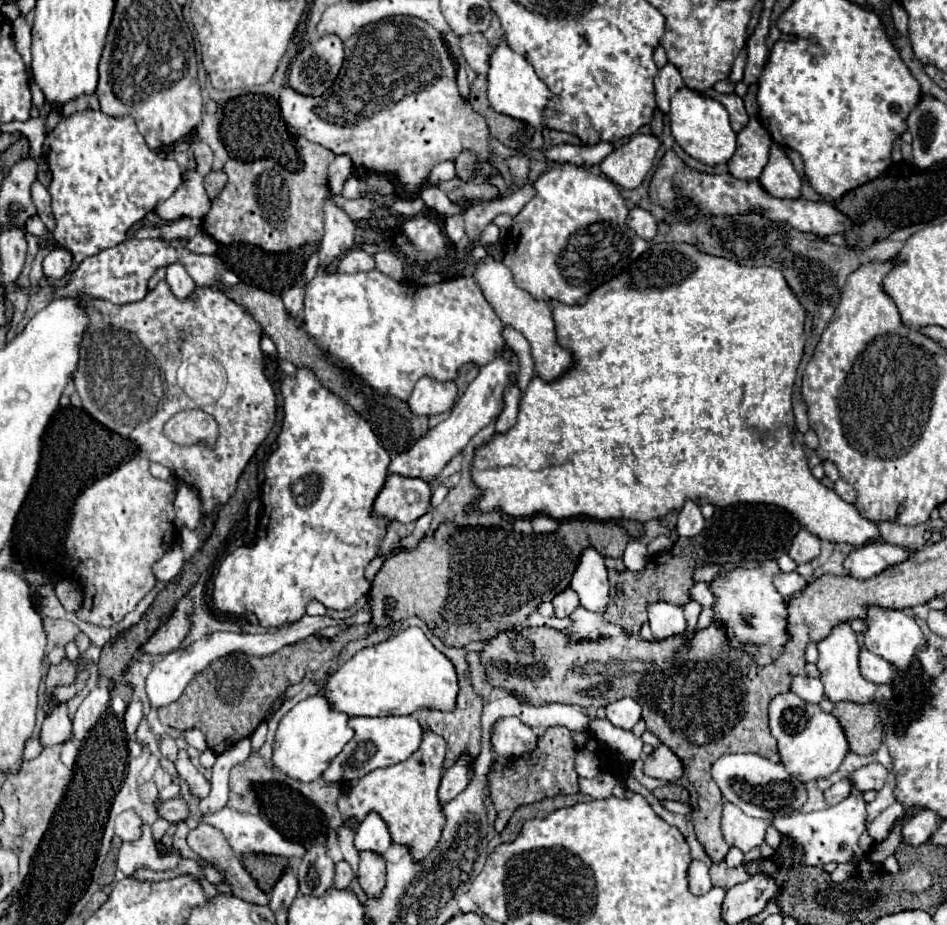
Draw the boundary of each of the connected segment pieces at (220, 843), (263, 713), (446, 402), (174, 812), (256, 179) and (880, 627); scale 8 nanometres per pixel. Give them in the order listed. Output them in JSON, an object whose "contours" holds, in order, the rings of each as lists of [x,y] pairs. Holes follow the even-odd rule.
{"contours":[[[[200,822],[198,828],[190,830],[188,846],[200,858],[204,858],[208,864],[212,864],[216,870],[224,874],[226,884],[232,888],[232,894],[236,898],[260,906],[268,904],[268,896],[258,888],[254,878],[244,870],[242,860],[234,854],[228,840],[218,828]]],[[[350,626],[346,632],[332,640],[308,636],[306,640],[284,646],[282,650],[264,658],[246,654],[226,656],[210,664],[210,668],[202,672],[202,676],[196,676],[176,702],[160,708],[158,718],[162,724],[168,724],[172,728],[202,730],[208,748],[216,754],[222,754],[238,740],[250,736],[258,728],[258,724],[266,720],[268,712],[284,694],[288,684],[300,682],[308,672],[318,672],[324,664],[332,662],[332,658],[336,658],[350,640],[360,640],[366,636],[368,626]]],[[[424,376],[414,386],[408,406],[418,416],[438,416],[442,412],[452,410],[454,400],[456,400],[454,382],[438,382],[434,378]]],[[[172,798],[172,800],[160,800],[158,808],[156,808],[158,816],[166,822],[180,822],[180,820],[186,820],[188,816],[188,808],[184,804],[184,800],[180,798]]],[[[296,136],[296,150],[302,162],[302,168],[296,172],[288,172],[272,158],[262,158],[254,162],[242,162],[230,158],[224,164],[224,172],[228,174],[228,184],[212,200],[212,208],[204,216],[202,228],[220,244],[244,242],[244,244],[256,244],[266,252],[284,252],[300,248],[308,242],[318,242],[324,230],[324,202],[328,198],[332,198],[338,206],[342,206],[342,210],[348,216],[360,220],[370,220],[378,208],[384,208],[384,204],[374,200],[344,198],[342,202],[342,198],[330,196],[326,184],[326,172],[328,164],[334,160],[334,154],[328,148],[312,144],[300,136]],[[258,184],[262,184],[262,206],[258,204],[258,194],[256,194]]],[[[868,608],[868,630],[864,632],[864,646],[884,658],[886,662],[890,662],[892,666],[896,666],[898,670],[908,670],[912,660],[924,652],[928,648],[926,636],[922,634],[920,626],[916,624],[914,616],[910,616],[910,612],[906,610],[884,610],[884,608]]]]}

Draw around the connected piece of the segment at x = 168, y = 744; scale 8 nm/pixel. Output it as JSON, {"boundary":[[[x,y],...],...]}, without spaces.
{"boundary":[[[162,734],[162,738],[160,738],[160,752],[162,752],[168,760],[174,760],[174,758],[176,758],[178,746],[176,746],[176,740],[174,740],[170,734]]]}

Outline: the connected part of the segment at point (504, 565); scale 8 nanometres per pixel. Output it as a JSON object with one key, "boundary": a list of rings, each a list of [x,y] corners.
{"boundary":[[[584,518],[564,520],[560,522],[560,528],[550,534],[518,534],[484,526],[458,528],[452,522],[444,522],[432,536],[422,538],[412,552],[400,552],[384,562],[380,572],[374,576],[370,590],[372,620],[376,626],[386,626],[390,622],[406,620],[408,616],[418,616],[430,624],[434,634],[440,636],[444,644],[456,648],[462,648],[474,640],[490,640],[504,630],[514,630],[542,602],[550,602],[558,592],[564,592],[570,586],[580,554],[588,546],[598,548],[604,558],[622,558],[628,540],[630,536],[622,526]]]}

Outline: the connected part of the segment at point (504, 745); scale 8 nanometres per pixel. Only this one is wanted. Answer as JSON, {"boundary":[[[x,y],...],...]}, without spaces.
{"boundary":[[[502,718],[494,724],[492,746],[500,758],[526,758],[538,746],[538,736],[522,720]]]}

